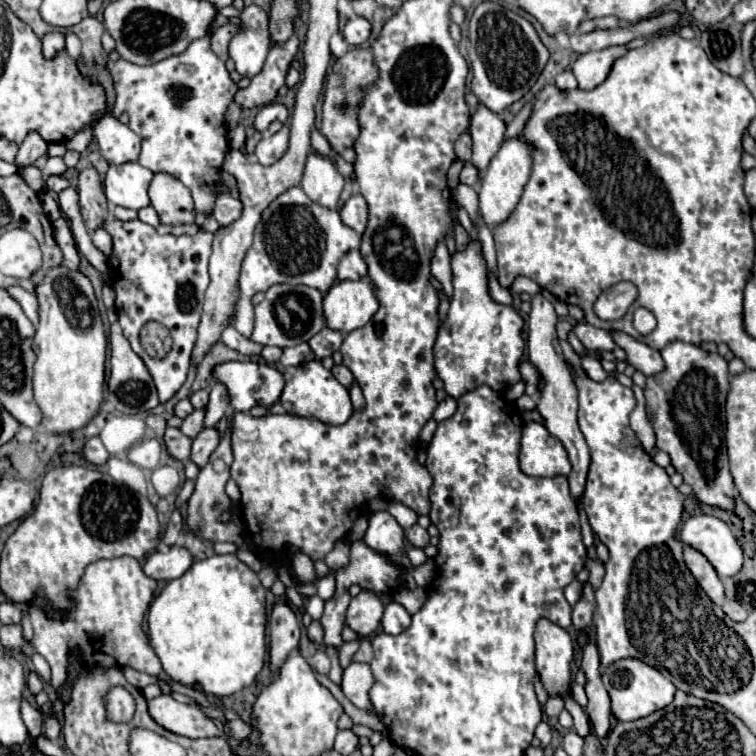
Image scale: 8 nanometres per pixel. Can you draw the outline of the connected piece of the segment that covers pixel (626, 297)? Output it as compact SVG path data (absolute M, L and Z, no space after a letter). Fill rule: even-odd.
M619 282L611 288L607 288L599 300L595 302L595 314L601 318L615 318L615 316L623 316L627 312L627 308L635 302L637 298L637 288L631 282Z

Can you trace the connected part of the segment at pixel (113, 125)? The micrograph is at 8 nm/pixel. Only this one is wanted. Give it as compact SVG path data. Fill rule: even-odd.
M111 114L103 116L95 128L93 136L99 144L99 150L103 158L109 164L125 164L125 162L135 162L139 156L141 140L139 136L119 120L115 120Z

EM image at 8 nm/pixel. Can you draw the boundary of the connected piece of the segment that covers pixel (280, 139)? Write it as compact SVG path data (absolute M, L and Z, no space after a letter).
M283 124L283 128L273 134L273 136L265 136L257 148L255 148L255 156L259 160L259 164L263 166L271 166L275 164L285 152L287 152L287 142L289 142L289 126Z

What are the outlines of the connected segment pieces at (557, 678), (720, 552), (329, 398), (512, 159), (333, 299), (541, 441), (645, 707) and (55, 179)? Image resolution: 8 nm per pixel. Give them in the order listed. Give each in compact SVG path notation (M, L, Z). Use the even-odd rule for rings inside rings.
M539 620L535 628L535 666L547 696L567 698L571 694L571 660L571 636L557 624Z
M691 516L679 530L683 546L699 550L715 568L719 578L733 576L743 566L743 550L729 526L715 516Z
M319 360L301 364L295 376L285 384L279 402L269 408L269 414L295 414L303 418L317 418L323 424L345 424L351 418L351 412L353 406L347 388L341 386Z
M521 134L515 138L509 138L501 144L501 148L493 156L493 160L481 180L481 188L479 188L479 212L481 212L487 226L493 228L495 224L501 224L513 212L513 208L519 202L519 196L523 194L523 188L529 180L531 164L533 164L531 144L525 142Z
M369 276L337 282L323 300L327 326L343 334L367 324L377 308L379 300Z
M529 422L523 428L519 466L527 476L567 476L571 464L561 440L551 436L543 424Z
M635 658L617 660L615 664L607 666L603 670L603 684L611 696L611 712L621 722L639 720L639 718L653 714L655 710L665 708L673 700L673 694L677 690L675 684L671 680L667 680L659 670L655 670ZM625 678L627 678L627 682L625 682Z
M49 176L47 180L45 180L45 188L47 190L53 190L53 192L61 192L61 190L65 190L69 186L69 182L63 178L63 176Z

